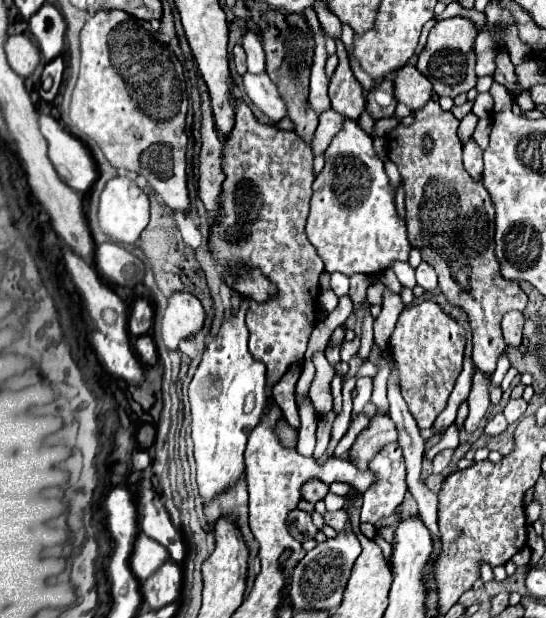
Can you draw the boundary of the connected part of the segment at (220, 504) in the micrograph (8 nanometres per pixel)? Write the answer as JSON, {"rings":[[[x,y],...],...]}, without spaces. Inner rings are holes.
{"rings":[[[245,476],[239,480],[239,488],[231,488],[231,492],[223,492],[223,496],[215,496],[211,504],[205,504],[205,516],[209,524],[215,524],[219,516],[233,516],[245,536],[245,542],[251,550],[251,556],[257,554],[255,540],[247,524],[247,482]]]}

